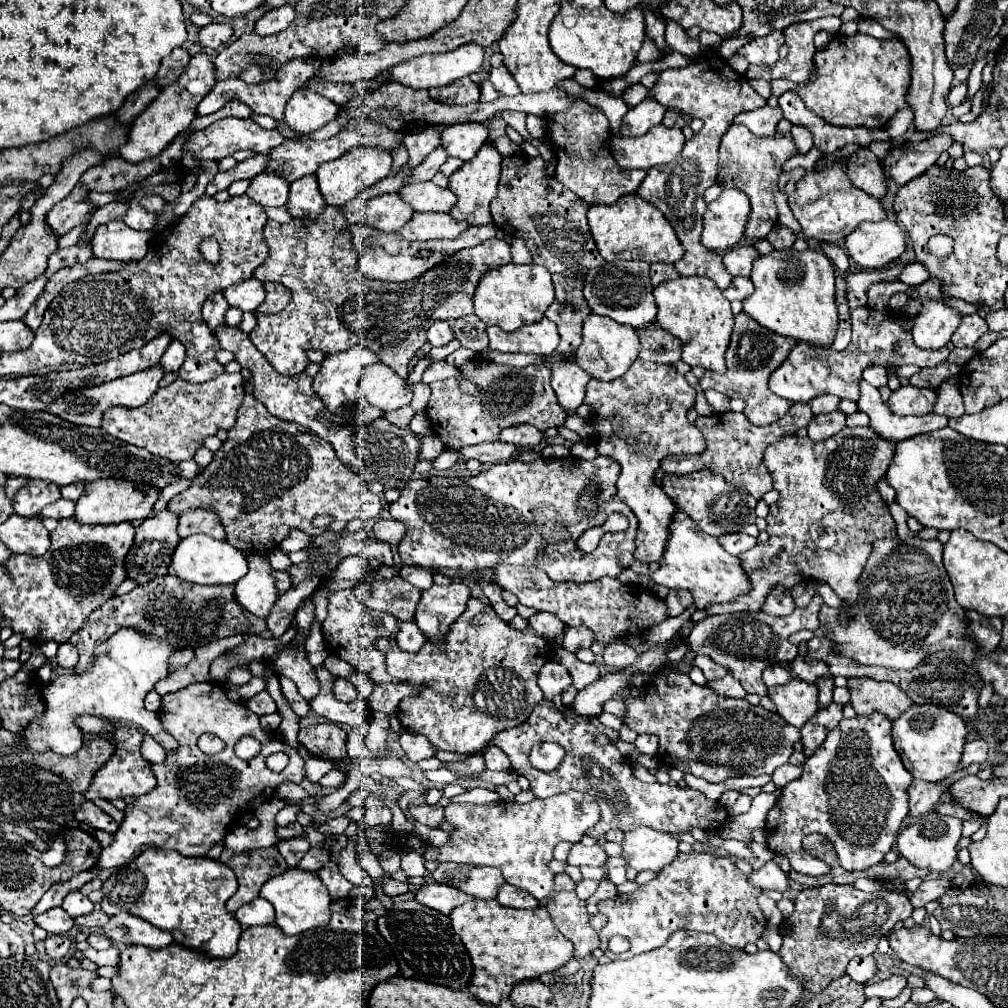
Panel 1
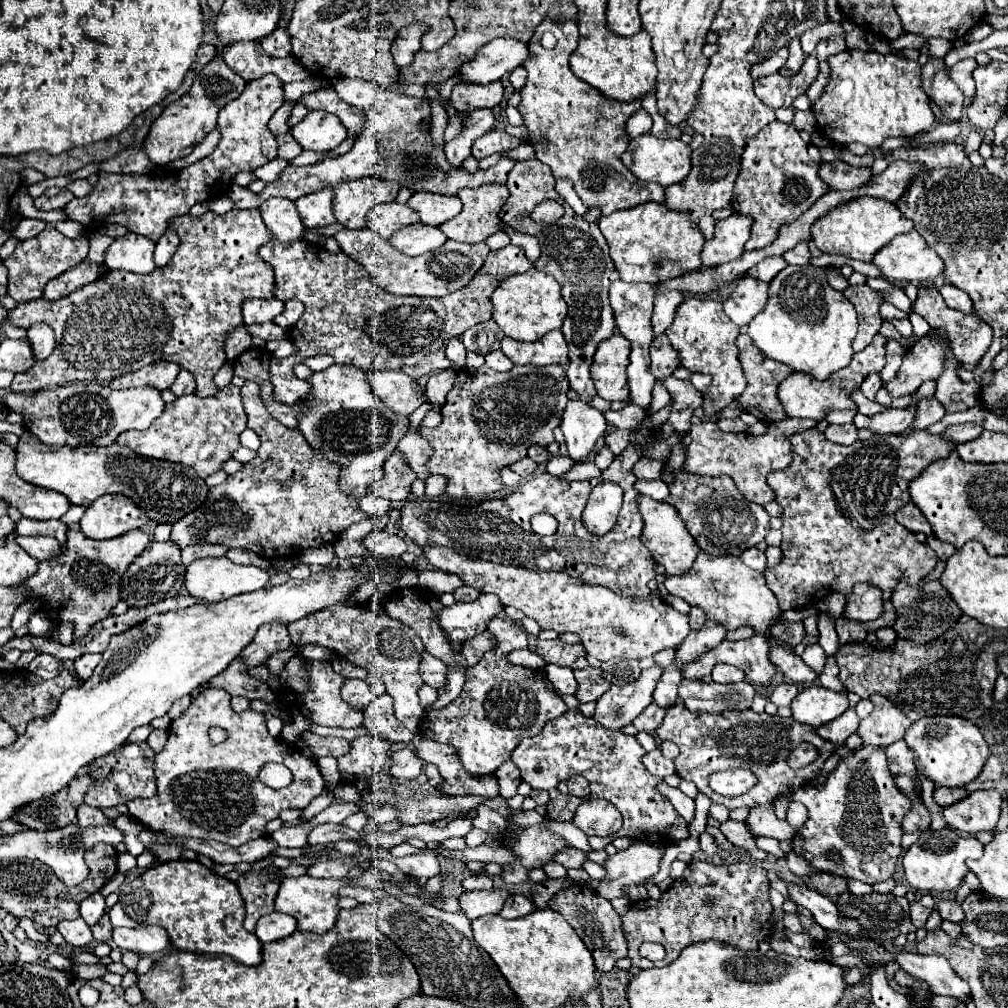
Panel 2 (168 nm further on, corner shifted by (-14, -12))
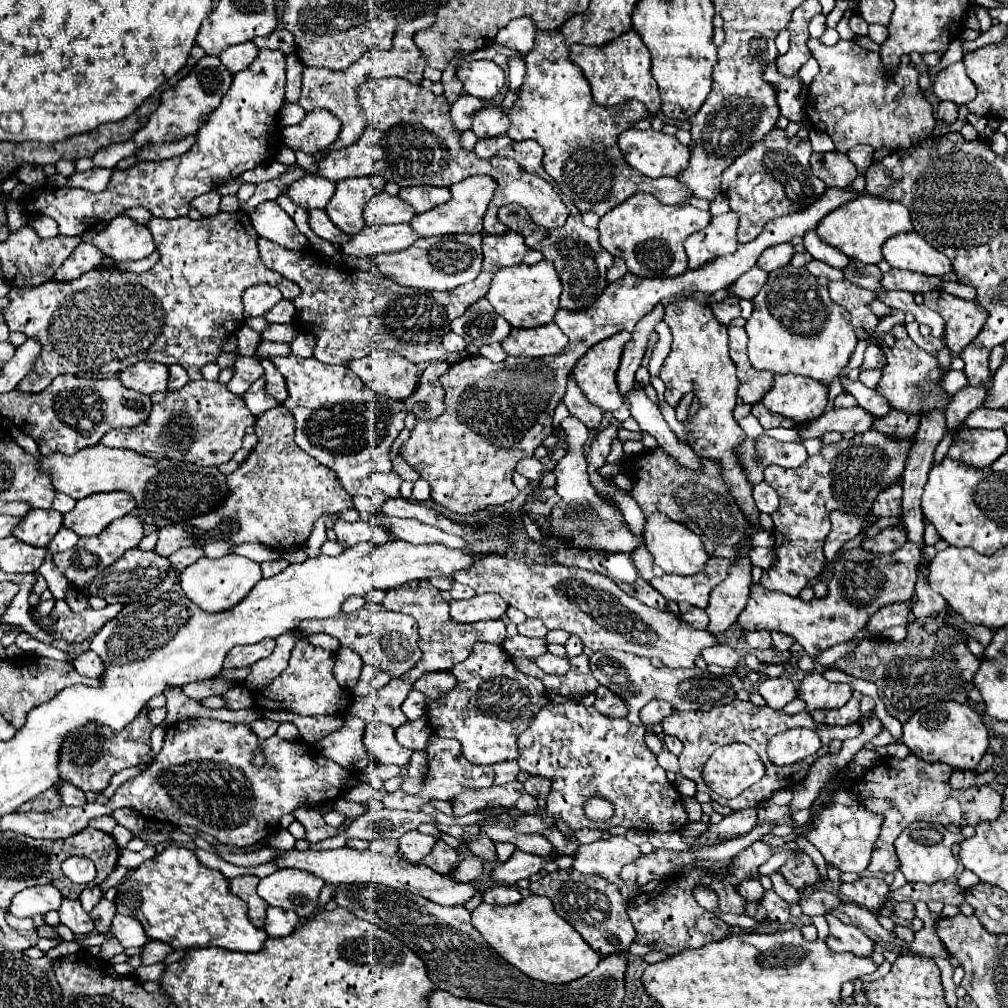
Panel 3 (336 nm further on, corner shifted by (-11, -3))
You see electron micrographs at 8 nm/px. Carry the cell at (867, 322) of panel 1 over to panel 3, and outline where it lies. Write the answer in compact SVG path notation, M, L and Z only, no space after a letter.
M775 375L773 387L761 403L771 411L793 421L817 419L827 407L827 387L809 377Z

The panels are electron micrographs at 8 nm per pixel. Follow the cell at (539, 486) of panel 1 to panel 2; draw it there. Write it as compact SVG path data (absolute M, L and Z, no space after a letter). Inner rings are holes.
M630 444L608 466L608 480L622 486L624 504L616 526L600 538L592 536L584 528L580 516L586 506L588 494L592 492L596 482L602 482L602 476L582 482L580 480L570 482L548 472L526 480L516 492L504 498L484 500L478 504L456 504L440 498L406 502L402 506L400 528L418 546L426 546L426 542L438 542L440 546L450 546L452 550L458 550L468 558L486 558L500 564L542 562L542 570L566 572L570 576L584 580L586 584L592 586L602 584L620 596L648 596L650 594L648 582L656 578L654 572L656 562L654 558L650 558L650 552L646 550L646 546L642 546L640 540L642 516L638 512L636 504L638 492L634 488L638 478L632 472L632 466L638 460L640 460L638 446ZM538 512L554 514L554 518L558 520L556 534L540 536L532 530L530 520Z

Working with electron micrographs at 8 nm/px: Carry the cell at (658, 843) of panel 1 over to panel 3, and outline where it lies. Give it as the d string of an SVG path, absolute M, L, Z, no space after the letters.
M609 837L609 839L599 839L595 843L589 843L589 845L579 845L577 853L573 855L573 867L579 873L599 875L599 877L619 885L623 897L632 900L643 890L628 888L621 881L619 873L621 873L623 865L637 859L639 855L641 855L639 847L629 843L625 837Z

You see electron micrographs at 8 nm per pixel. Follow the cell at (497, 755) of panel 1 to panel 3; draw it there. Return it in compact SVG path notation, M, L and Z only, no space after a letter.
M503 761L503 763L495 763L495 785L505 785L515 781L517 773L519 773L519 765L517 761Z

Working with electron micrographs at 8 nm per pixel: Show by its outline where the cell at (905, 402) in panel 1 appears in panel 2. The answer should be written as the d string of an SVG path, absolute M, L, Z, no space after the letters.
M908 406L908 408L886 408L884 412L868 418L864 414L856 414L854 416L854 424L856 428L870 428L878 434L900 434L902 430L910 428L914 422L914 414L916 414L916 406Z

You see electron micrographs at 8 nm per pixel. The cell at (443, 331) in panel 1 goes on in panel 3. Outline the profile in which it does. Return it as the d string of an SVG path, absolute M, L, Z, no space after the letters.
M447 333L445 337L443 337L443 347L447 349L447 351L463 351L465 349L465 341L463 341L463 337L459 337L459 335L455 335L455 333Z

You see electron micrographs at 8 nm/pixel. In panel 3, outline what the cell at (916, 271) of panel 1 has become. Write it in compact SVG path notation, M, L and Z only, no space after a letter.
M943 289L925 291L923 305L937 311L945 319L947 329L943 331L943 341L955 355L959 355L979 335L987 321L987 311L977 301L953 297Z

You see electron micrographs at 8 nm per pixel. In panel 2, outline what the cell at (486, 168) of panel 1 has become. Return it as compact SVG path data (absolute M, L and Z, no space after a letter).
M486 184L478 188L462 188L458 190L458 198L462 200L462 212L442 224L442 232L456 242L482 242L494 232L502 230L500 208L510 196L508 188L502 184Z

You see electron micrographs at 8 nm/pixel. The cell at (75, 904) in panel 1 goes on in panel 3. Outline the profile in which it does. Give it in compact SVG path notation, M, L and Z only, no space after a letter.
M87 887L87 889L83 889L79 901L81 901L81 905L83 905L85 911L91 911L99 903L101 897L103 897L103 893L101 893L99 887Z

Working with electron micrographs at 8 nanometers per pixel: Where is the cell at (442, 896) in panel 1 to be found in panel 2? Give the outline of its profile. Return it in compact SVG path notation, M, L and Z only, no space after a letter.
M500 886L494 890L474 890L474 892L464 892L460 894L460 910L470 918L476 920L486 914L500 914L506 898L508 898L508 888Z

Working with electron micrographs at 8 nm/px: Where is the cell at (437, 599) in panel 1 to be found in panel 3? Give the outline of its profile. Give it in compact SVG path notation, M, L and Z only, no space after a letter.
M485 593L485 595L475 595L465 601L449 601L451 605L451 619L457 623L475 623L481 619L499 619L507 611L507 603L495 595L495 593Z

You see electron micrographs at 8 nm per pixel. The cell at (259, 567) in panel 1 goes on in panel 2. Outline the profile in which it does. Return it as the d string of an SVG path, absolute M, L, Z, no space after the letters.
M270 622L258 628L252 644L248 644L240 654L244 664L254 668L254 666L260 666L270 654L278 650L286 650L288 646L290 646L288 626L282 626L280 622Z

